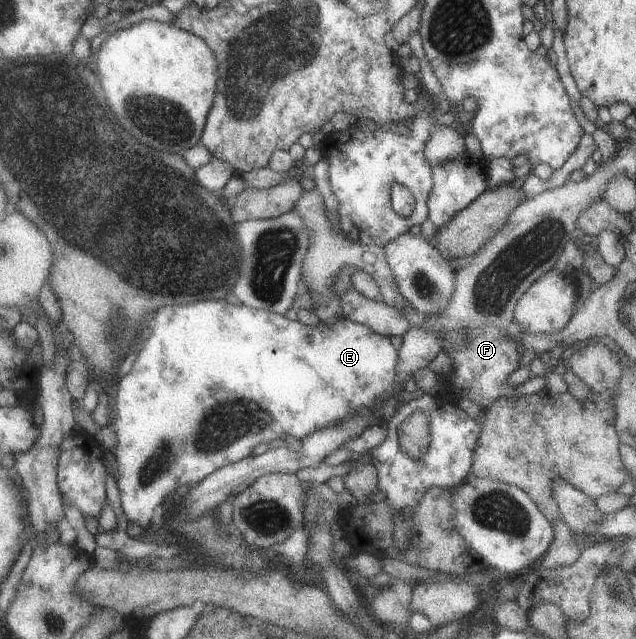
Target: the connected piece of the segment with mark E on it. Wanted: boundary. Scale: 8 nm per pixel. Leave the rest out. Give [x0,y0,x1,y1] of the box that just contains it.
[114,300,397,530]

